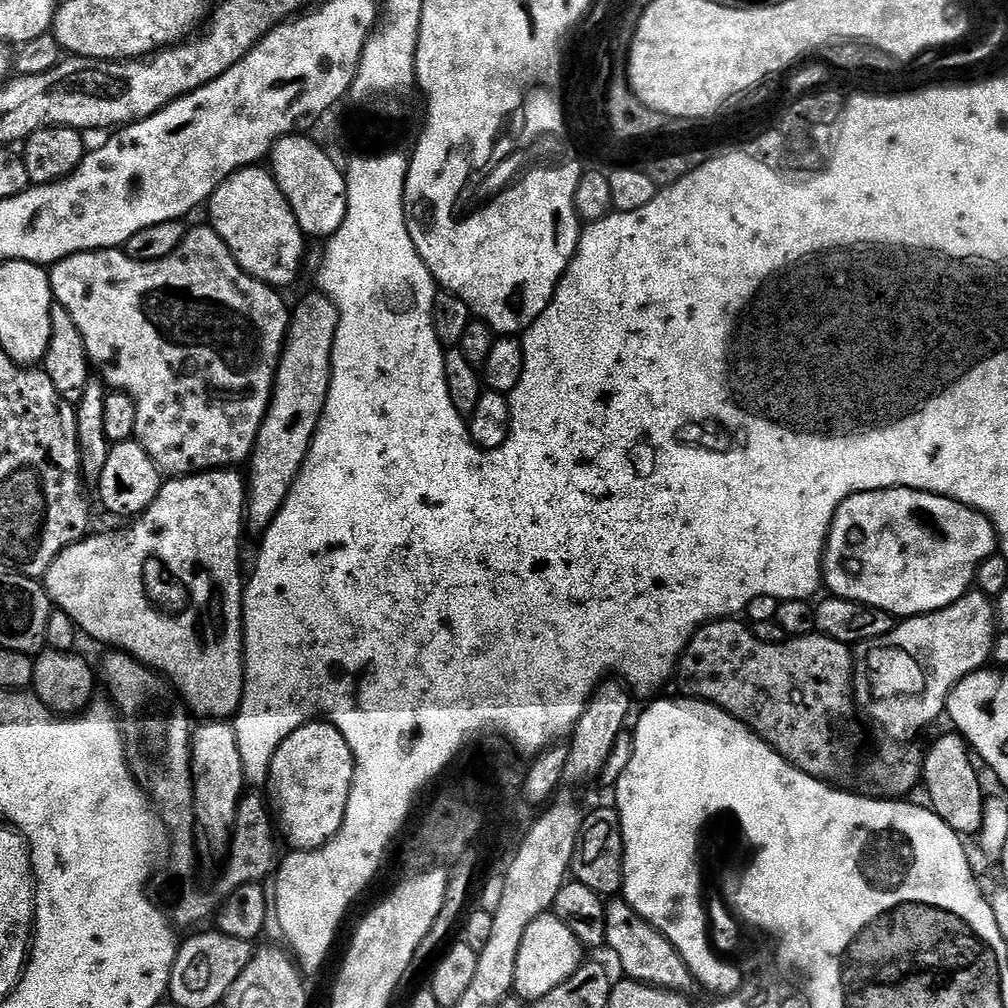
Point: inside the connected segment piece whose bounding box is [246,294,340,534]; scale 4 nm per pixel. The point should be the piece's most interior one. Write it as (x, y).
(299, 391)

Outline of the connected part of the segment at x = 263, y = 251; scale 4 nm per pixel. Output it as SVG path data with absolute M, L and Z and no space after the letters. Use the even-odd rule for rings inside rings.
M260 166L240 168L234 175L228 176L216 188L215 194L206 205L206 211L210 219L211 228L219 234L222 242L226 242L232 256L238 262L238 266L248 275L260 280L263 284L281 286L280 284L292 284L296 275L300 272L300 263L304 260L304 243L306 237L294 218L294 210L288 205L288 199L282 194L282 190L276 185L276 177L271 171Z

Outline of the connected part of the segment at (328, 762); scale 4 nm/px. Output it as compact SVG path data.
M309 722L284 739L268 767L266 796L270 801L270 808L274 813L274 820L279 831L282 836L282 831L284 831L284 836L288 839L289 849L312 852L315 848L321 848L327 840L333 840L336 837L346 818L346 802L350 798L353 778L352 751L350 746L346 746L346 738L342 738L342 734L333 724Z

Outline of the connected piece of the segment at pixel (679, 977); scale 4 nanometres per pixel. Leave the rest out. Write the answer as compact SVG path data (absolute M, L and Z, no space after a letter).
M612 898L606 904L606 938L604 939L607 951L612 951L616 955L616 960L620 963L623 975L629 980L637 980L639 984L650 984L654 988L665 988L670 992L679 994L687 993L688 987L693 987L694 977L692 971L686 966L684 959L678 954L678 950L655 928L653 924L648 924L637 914L627 900L623 898Z

